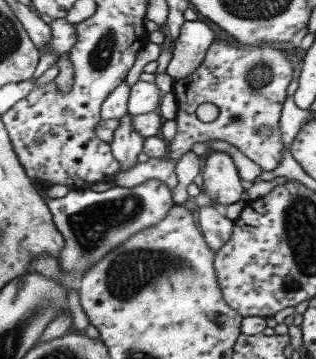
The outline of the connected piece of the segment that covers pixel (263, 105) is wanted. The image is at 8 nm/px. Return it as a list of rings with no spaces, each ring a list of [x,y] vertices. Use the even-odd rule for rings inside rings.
[[[216,39],[214,44],[208,49],[206,58],[200,69],[190,75],[188,78],[178,78],[175,81],[174,94],[179,100],[177,120],[177,135],[169,142],[169,154],[167,159],[152,158],[148,162],[138,162],[134,168],[124,170],[114,177],[116,186],[134,188],[138,184],[142,184],[148,179],[156,179],[165,182],[172,190],[176,188],[176,171],[174,165],[176,160],[180,160],[186,152],[194,148],[196,142],[202,142],[206,146],[208,140],[225,140],[230,144],[239,148],[248,158],[251,158],[256,164],[262,166],[264,170],[272,170],[283,159],[283,142],[281,132],[278,131],[278,118],[281,118],[281,107],[284,100],[284,88],[288,84],[288,80],[292,80],[292,66],[290,62],[286,62],[286,54],[272,48],[270,46],[249,46],[240,45],[234,47],[224,40]],[[204,102],[211,102],[219,109],[218,117],[211,122],[202,122],[198,118],[198,108]],[[261,126],[269,126],[271,133],[268,136],[262,136],[259,133]]]

